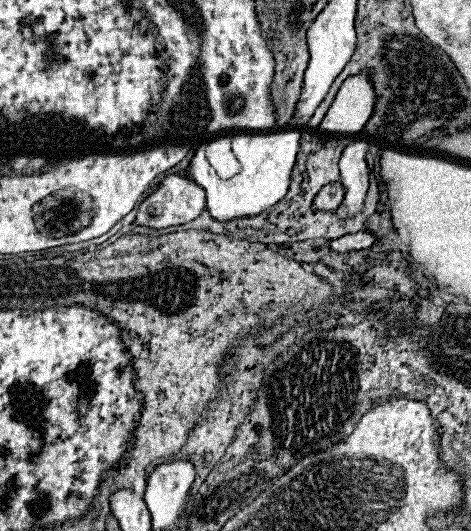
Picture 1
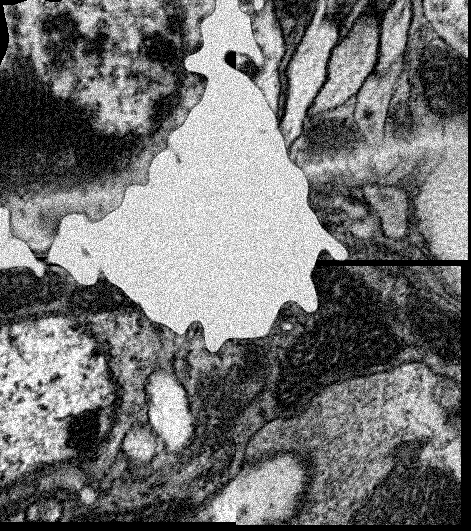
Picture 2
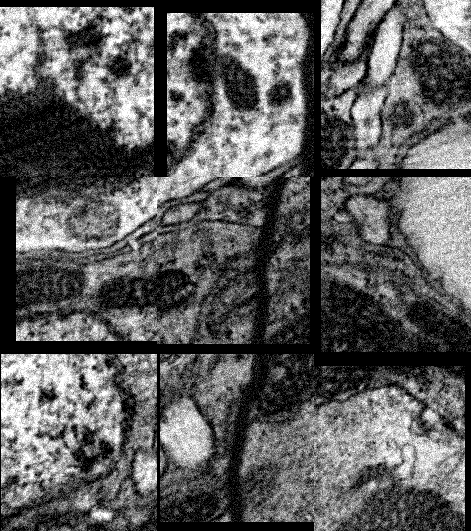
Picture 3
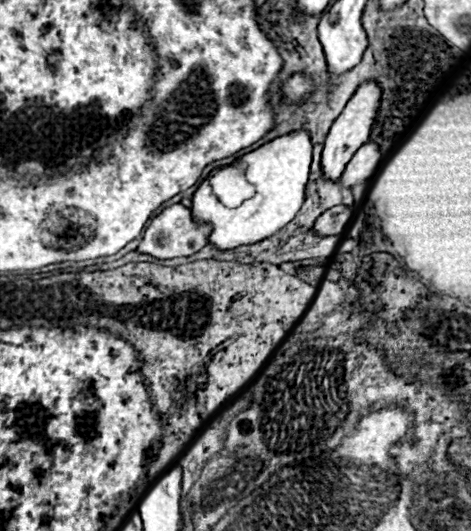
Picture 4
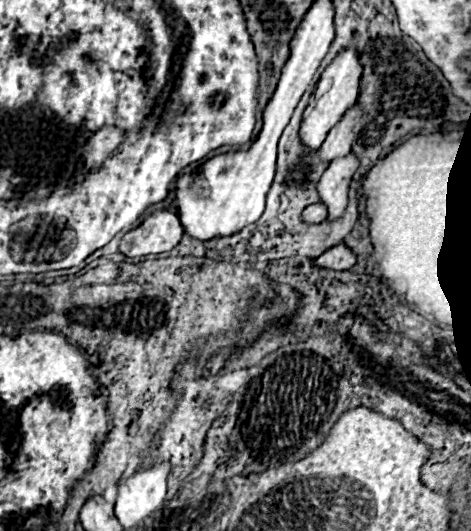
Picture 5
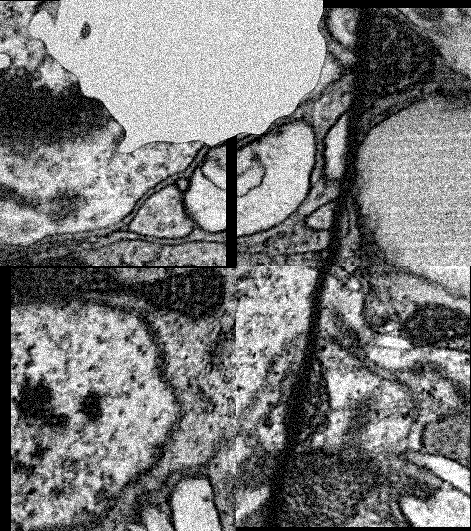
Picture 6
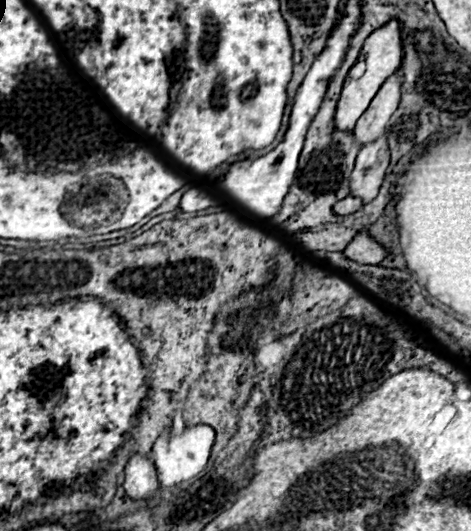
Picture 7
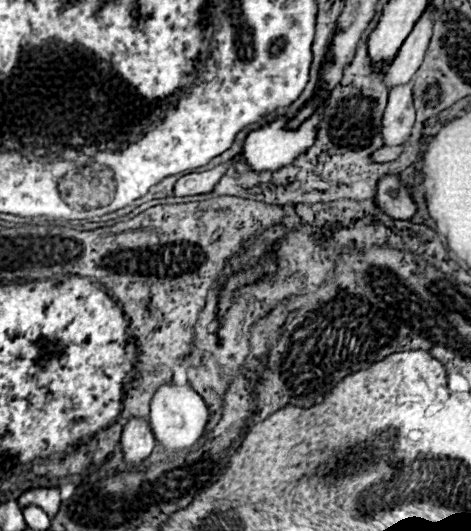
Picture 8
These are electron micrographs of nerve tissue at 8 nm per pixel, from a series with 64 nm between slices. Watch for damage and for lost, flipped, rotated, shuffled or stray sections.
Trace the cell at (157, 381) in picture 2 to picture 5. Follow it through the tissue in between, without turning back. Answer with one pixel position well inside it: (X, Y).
(138, 497)

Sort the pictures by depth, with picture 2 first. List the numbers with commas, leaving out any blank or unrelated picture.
2, 3, 8, 7, 5, 1, 4, 6

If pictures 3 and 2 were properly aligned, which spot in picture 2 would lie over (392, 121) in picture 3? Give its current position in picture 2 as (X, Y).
(392, 129)

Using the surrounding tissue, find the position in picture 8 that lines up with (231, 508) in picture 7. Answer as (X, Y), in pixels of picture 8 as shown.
(227, 484)

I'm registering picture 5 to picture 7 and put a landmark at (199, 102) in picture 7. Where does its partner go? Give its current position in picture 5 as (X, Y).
(174, 108)

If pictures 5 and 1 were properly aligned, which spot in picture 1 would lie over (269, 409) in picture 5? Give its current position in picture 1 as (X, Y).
(296, 389)

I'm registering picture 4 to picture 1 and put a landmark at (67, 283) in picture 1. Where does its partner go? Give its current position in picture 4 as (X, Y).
(74, 302)

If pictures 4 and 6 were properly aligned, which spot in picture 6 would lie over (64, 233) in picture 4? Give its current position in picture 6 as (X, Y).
(57, 210)

